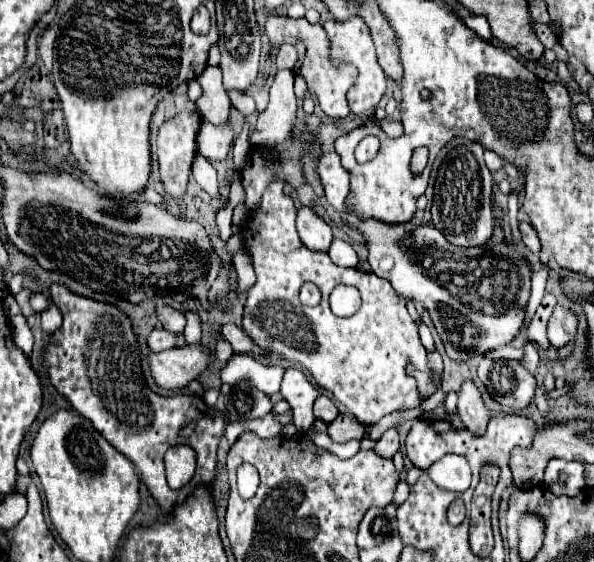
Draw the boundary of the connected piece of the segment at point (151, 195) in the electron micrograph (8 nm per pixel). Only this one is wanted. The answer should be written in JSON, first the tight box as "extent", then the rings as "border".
{"extent":[136,188,165,204],"border":[[[146,188],[142,194],[138,194],[138,196],[136,196],[136,200],[142,200],[142,202],[152,204],[160,204],[165,202],[165,198],[158,194],[154,188]]]}

